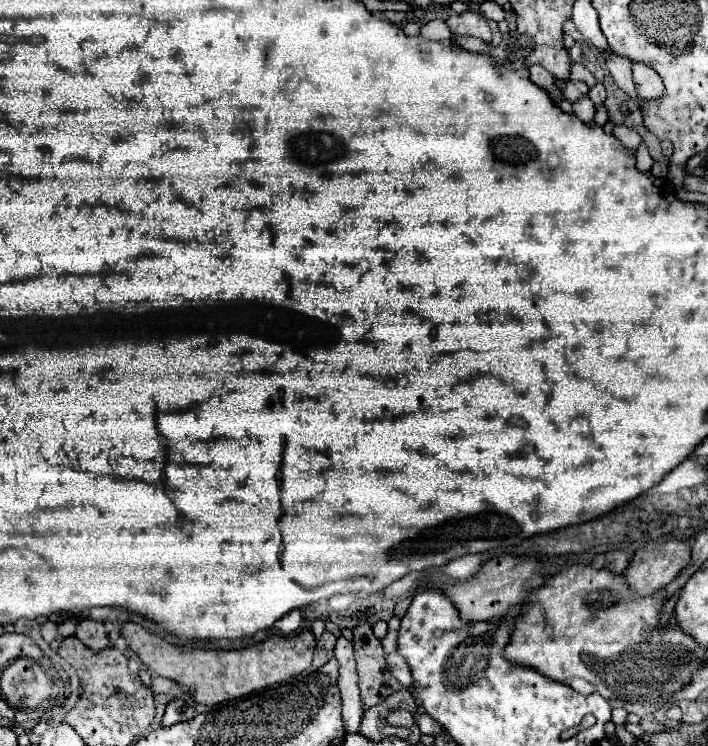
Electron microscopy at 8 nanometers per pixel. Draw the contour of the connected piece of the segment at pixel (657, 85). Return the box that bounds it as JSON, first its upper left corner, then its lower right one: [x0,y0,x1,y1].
[633,63,665,101]

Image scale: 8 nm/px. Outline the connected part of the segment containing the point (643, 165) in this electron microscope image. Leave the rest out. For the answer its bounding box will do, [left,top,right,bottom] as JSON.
[637,145,653,173]

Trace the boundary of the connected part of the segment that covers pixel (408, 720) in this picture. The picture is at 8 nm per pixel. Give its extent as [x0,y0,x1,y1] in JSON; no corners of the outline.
[385,709,415,727]

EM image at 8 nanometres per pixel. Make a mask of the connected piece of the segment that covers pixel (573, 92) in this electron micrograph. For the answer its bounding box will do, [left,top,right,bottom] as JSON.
[561,81,589,103]

